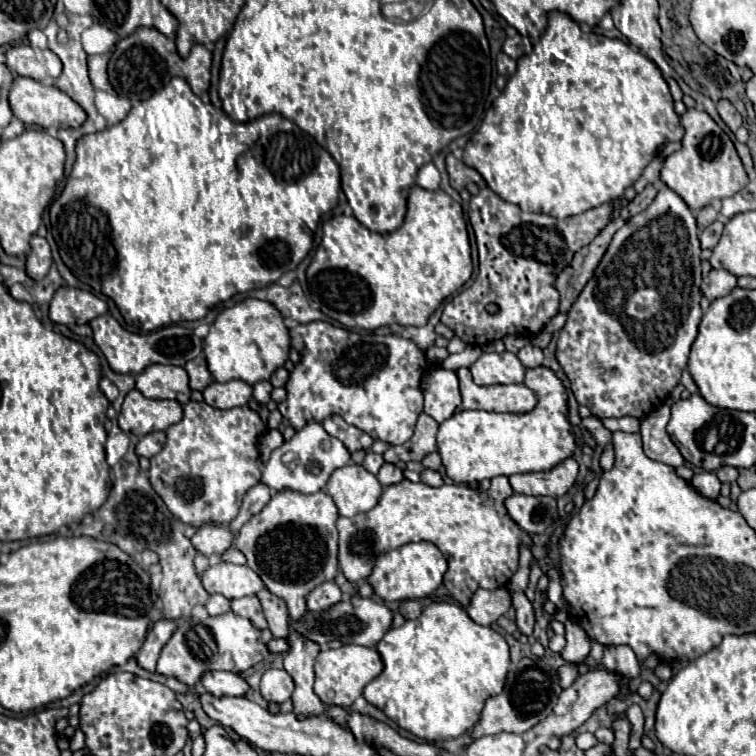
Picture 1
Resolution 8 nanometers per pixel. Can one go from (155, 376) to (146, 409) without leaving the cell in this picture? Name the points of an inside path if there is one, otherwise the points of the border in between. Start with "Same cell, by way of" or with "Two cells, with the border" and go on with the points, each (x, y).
Two cells, with the border (136, 389), (140, 390), (143, 393), (143, 396), (146, 396), (147, 398), (155, 400), (176, 400), (177, 402), (179, 402), (179, 404), (183, 405)

